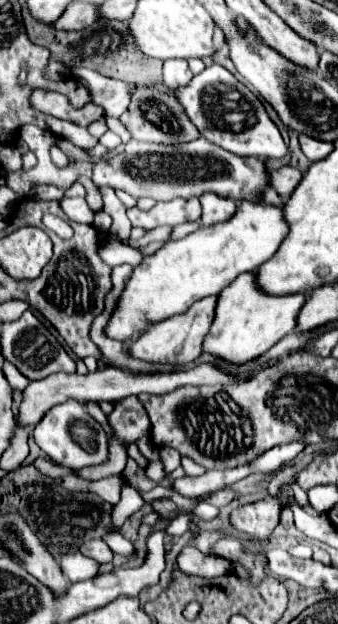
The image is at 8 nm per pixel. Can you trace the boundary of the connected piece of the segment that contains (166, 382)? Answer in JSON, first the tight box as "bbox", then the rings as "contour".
{"bbox":[20,364,240,426],"contour":[[[200,364],[192,370],[186,372],[174,372],[174,374],[130,374],[126,370],[118,370],[118,368],[106,368],[106,370],[96,370],[96,372],[88,372],[88,374],[68,374],[68,372],[56,372],[48,378],[42,380],[34,380],[26,386],[24,390],[24,402],[20,406],[20,424],[28,426],[32,422],[40,422],[42,416],[48,412],[48,408],[54,408],[58,404],[64,404],[66,400],[74,398],[74,400],[110,400],[110,402],[118,402],[124,396],[130,394],[140,394],[140,392],[150,392],[150,394],[164,394],[170,392],[178,386],[184,384],[194,384],[194,386],[202,386],[202,384],[228,384],[228,382],[240,382],[240,378],[230,376],[226,372],[222,372],[220,368],[212,366],[212,364]]]}

